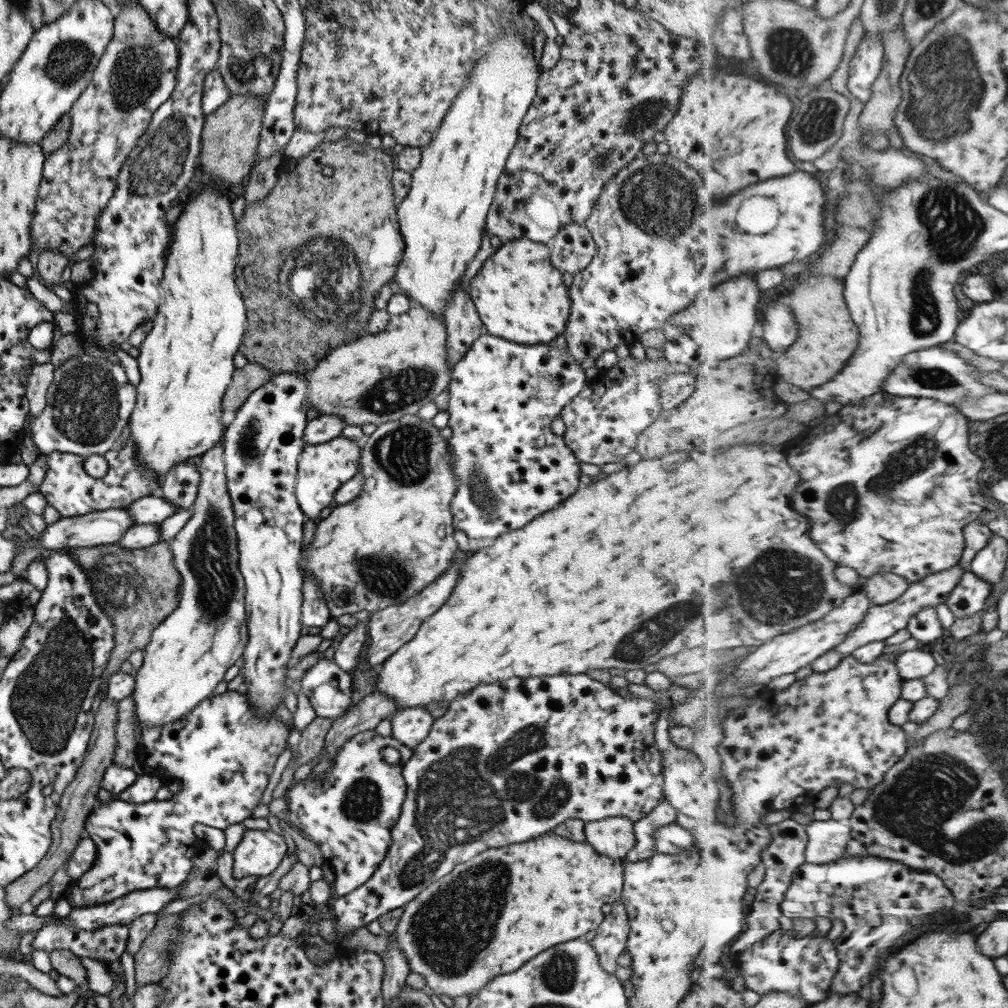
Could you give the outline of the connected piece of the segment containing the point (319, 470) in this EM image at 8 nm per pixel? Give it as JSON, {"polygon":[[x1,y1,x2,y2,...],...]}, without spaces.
{"polygon":[[337,436,321,444,305,445,301,449,294,480,294,495,305,517,317,521,319,512,331,502,333,493,358,473,360,445,360,442]]}

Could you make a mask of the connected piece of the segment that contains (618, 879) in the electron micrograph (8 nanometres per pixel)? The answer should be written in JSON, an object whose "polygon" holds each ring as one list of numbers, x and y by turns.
{"polygon":[[609,817,601,821,589,821,584,823,583,827,585,841,575,842,561,835,554,833,552,830,535,837,529,841,515,843,514,845,505,845,501,848,487,849,482,853,476,854,469,861,455,865,445,876,434,880,427,888,424,888,419,894,415,895,409,902,402,906,402,913,399,922,394,928,396,943,407,959,410,972,417,972,425,978,427,994,445,994,451,999,461,995,473,996,482,989,487,981,499,976,517,970,524,962,533,958,539,952,547,950,550,946,567,942,573,938,583,938,586,932,597,928,603,917,601,906,611,904,613,901,620,900,622,891,622,870,624,865,624,856,627,851,634,845,635,837,633,832,632,820,623,817]]}

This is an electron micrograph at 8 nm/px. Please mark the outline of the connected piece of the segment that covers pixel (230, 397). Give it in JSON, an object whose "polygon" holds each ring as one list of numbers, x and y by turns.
{"polygon":[[254,362,246,363,243,367,233,371,230,383,221,399,224,415,222,421,225,426,234,418,236,410,243,404,249,393,267,382,271,374,269,370]]}

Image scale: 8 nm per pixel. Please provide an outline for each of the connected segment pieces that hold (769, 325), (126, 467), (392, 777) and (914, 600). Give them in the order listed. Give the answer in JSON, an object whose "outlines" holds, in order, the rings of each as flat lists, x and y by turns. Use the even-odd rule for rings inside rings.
{"outlines":[[[781,302,773,308,767,308,763,326,763,340,774,353,775,350,785,352,799,338,799,326,795,322,795,316,791,314,789,306]],[[131,436,127,442,109,449,102,455,107,462,107,471,101,478,92,478,85,473,82,456,69,453,49,453,46,456,45,476,37,491,61,517,83,516,98,510,123,509,136,498,158,494,160,480,138,463,136,444]],[[364,730,348,738,343,746,338,748,330,767,318,783,308,775,283,792,287,803,287,820,317,845,324,858,323,862,331,866,334,876,333,892,337,896,343,896,361,886,384,859,390,843,390,828,395,824,405,798,406,786,402,777,402,766,411,753,412,749,391,736,379,736,374,730],[386,746,391,746,399,752,399,761,396,764,387,764,381,756,381,750]],[[961,561,953,569,944,570,941,573,930,574,922,581,911,583,910,588,896,602,882,605,872,605,865,617,865,620,839,645,837,649,842,652,844,657,851,656,857,648,865,646,872,642,879,642,891,638,893,634,897,634,899,630,908,627,908,622,919,614,924,608,937,607,940,604,946,604,949,596,966,573]]]}

